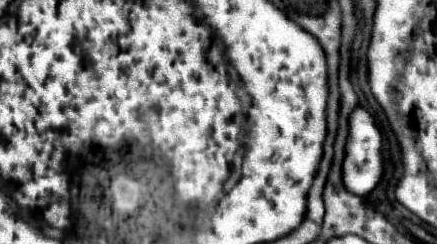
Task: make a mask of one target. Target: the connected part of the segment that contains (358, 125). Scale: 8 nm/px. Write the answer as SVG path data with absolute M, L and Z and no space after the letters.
M356 107L348 117L348 139L346 139L346 147L344 147L346 153L342 161L344 189L350 189L350 193L356 193L356 195L366 195L378 185L382 177L380 145L382 145L382 135L374 125L374 119L370 117L368 111L364 111L362 107Z

